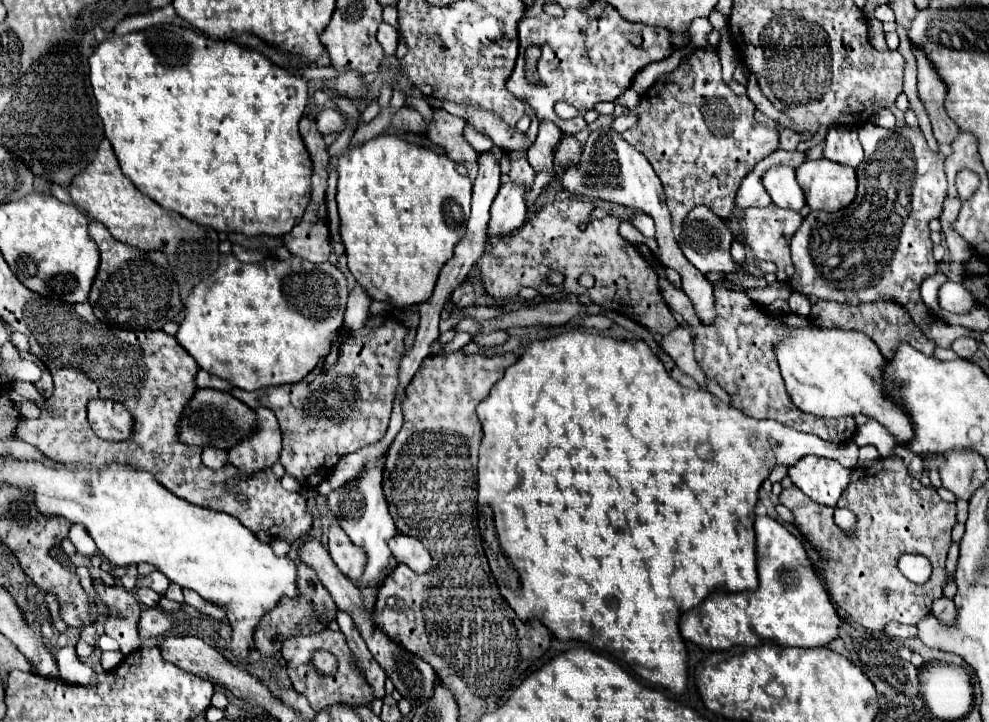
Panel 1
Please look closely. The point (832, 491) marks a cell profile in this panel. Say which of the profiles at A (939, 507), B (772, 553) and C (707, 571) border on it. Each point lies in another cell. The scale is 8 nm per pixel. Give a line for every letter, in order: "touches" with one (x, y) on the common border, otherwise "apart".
A: touches (822, 503)
B: apart
C: touches (823, 457)

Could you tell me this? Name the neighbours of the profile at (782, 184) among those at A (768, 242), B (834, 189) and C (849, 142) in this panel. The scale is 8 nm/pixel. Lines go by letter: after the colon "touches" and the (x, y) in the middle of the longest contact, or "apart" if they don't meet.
A: touches (787, 208)
B: touches (800, 187)
C: apart

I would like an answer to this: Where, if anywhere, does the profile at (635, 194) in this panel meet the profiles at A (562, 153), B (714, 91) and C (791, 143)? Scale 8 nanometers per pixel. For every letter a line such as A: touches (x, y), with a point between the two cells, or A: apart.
A: touches (579, 162)
B: touches (654, 172)
C: apart

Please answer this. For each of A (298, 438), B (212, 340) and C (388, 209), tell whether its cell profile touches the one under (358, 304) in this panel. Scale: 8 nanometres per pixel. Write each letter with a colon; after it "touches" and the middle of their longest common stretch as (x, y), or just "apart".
A: touches (360, 327)
B: touches (345, 309)
C: touches (366, 290)

